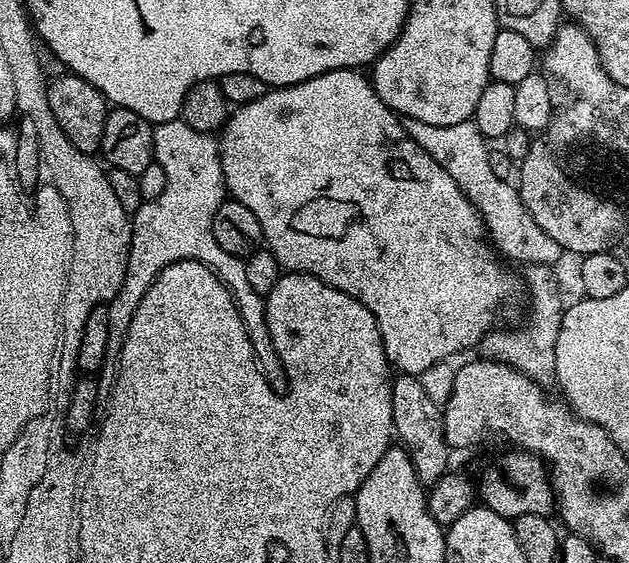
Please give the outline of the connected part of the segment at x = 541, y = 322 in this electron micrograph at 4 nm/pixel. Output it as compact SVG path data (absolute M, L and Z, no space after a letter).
M529 264L525 268L524 283L528 292L528 301L530 297L530 313L525 325L518 329L510 329L508 331L499 328L491 330L487 333L480 346L481 353L487 360L502 362L505 365L512 366L518 369L522 374L528 375L533 381L541 385L548 385L555 380L555 361L556 361L556 338L559 335L559 327L562 322L562 315L564 310L560 305L560 298L558 297L558 287L555 283L553 270L547 265L533 265Z

